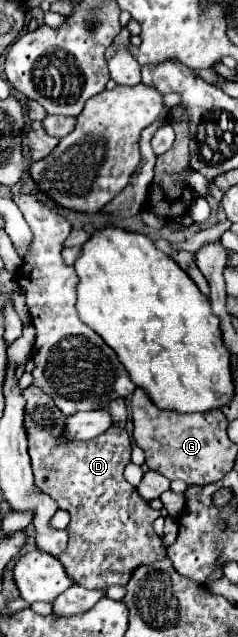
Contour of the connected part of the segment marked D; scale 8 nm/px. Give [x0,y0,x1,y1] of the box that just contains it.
[24,386,166,588]

